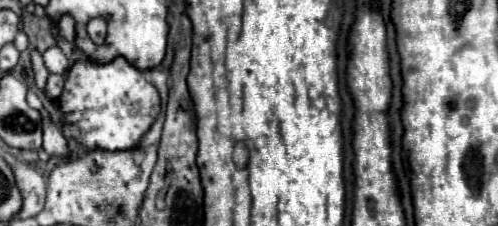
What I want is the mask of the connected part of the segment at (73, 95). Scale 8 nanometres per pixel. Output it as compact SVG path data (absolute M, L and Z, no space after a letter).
M123 57L107 63L75 63L65 79L65 91L57 99L59 111L69 123L63 129L67 139L77 139L83 149L131 149L147 133L159 113L159 93Z

